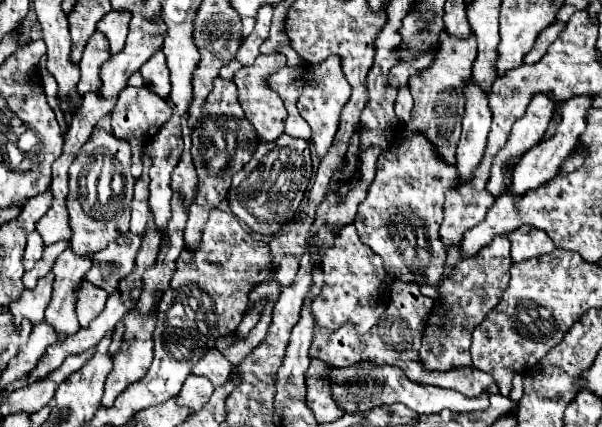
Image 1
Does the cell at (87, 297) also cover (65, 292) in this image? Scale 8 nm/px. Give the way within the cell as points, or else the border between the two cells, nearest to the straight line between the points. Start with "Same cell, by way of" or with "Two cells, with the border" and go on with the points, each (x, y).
Two cells, with the border (81, 328), (81, 325), (79, 324), (76, 315), (75, 304), (77, 301), (76, 291), (78, 290), (80, 283), (83, 282)

